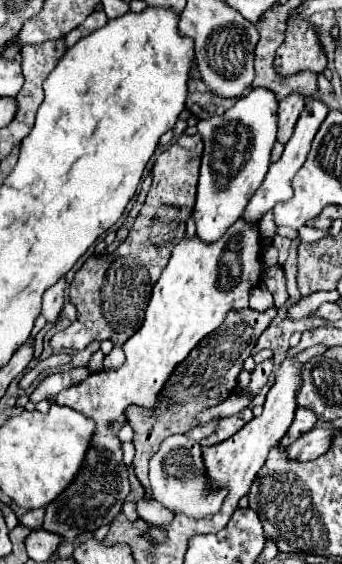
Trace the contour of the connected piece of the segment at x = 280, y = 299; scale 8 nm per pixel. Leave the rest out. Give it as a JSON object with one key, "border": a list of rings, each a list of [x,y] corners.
{"border":[[[280,264],[272,266],[266,270],[266,276],[264,276],[264,284],[268,286],[270,294],[274,296],[274,306],[276,308],[282,308],[288,300],[288,292],[286,292],[286,280],[284,280],[284,270]]]}

